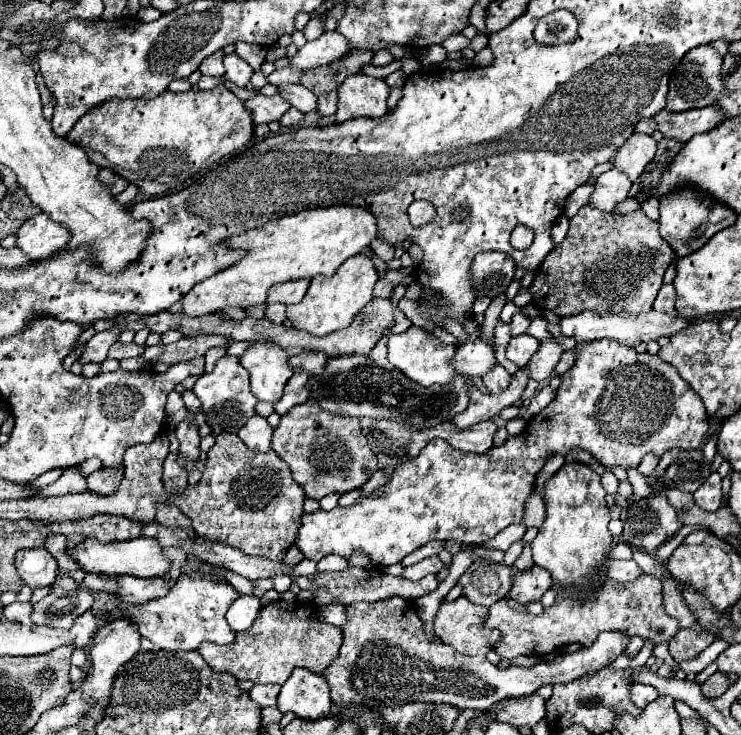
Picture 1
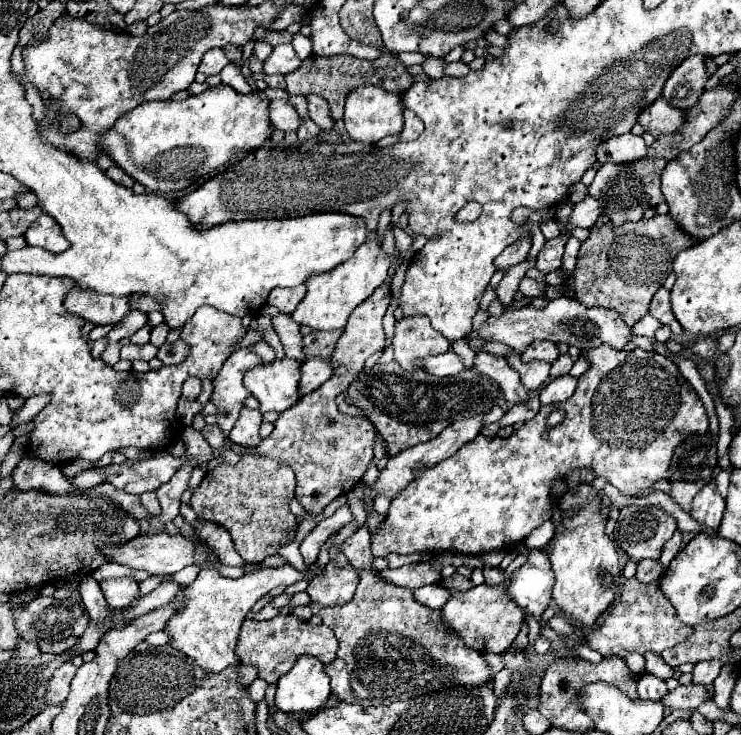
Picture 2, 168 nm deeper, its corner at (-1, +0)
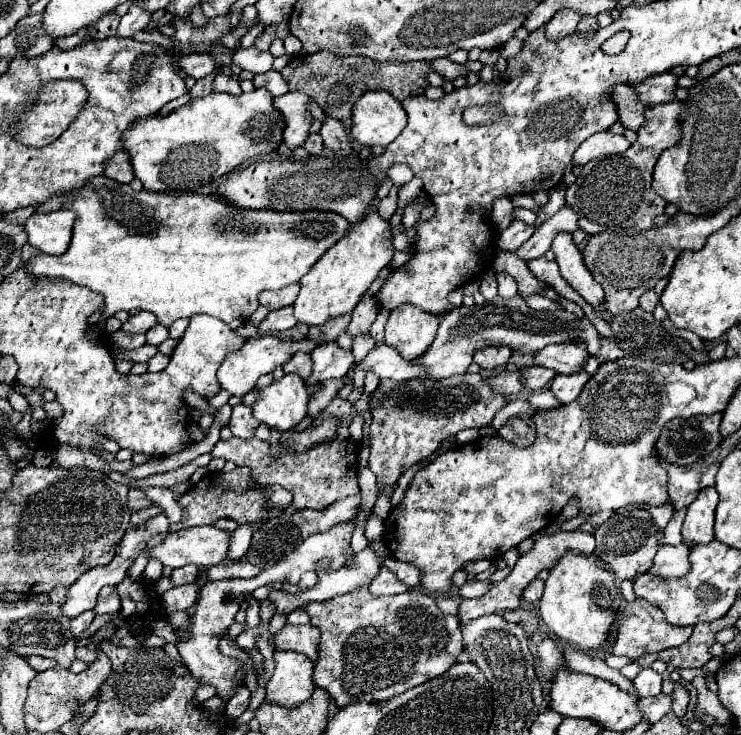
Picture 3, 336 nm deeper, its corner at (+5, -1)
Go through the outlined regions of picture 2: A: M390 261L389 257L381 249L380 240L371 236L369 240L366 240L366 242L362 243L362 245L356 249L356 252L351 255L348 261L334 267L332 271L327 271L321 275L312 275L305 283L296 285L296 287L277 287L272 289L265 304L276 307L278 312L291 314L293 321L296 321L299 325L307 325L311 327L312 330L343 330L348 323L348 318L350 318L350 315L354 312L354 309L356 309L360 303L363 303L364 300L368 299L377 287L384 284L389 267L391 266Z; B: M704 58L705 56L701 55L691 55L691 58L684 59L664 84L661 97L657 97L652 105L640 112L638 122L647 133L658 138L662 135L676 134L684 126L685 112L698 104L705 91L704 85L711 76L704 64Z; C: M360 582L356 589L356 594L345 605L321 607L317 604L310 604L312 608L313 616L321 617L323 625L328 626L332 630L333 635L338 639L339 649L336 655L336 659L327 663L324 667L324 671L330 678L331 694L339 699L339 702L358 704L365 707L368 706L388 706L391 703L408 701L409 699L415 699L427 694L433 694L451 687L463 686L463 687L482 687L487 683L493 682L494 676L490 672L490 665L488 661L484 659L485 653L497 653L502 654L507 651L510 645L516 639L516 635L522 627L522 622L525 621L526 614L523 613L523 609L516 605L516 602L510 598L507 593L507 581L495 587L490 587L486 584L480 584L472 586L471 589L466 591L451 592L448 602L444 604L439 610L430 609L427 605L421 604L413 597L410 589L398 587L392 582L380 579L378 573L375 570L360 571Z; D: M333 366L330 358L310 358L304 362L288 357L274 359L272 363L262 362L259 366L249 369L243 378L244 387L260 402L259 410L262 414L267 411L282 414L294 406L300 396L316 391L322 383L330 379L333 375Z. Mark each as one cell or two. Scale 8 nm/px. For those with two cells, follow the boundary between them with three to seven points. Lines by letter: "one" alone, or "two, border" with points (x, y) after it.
A: two, border (305, 283), (306, 292), (290, 313)
B: two, border (661, 95), (670, 105), (685, 111)
C: two, border (439, 610), (443, 620), (459, 639), (469, 648), (474, 648), (482, 654)
D: two, border (301, 362), (299, 368), (300, 378), (297, 385), (297, 390), (301, 395)

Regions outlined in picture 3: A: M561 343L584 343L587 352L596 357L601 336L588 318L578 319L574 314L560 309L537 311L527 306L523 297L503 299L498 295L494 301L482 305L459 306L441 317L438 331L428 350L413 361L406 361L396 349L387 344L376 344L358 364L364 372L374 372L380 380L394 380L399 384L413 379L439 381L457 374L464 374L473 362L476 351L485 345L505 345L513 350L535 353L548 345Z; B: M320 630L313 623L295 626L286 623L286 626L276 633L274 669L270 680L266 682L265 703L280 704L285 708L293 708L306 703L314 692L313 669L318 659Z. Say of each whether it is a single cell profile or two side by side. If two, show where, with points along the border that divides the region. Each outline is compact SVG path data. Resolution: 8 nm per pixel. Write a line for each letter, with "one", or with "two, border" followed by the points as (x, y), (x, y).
A: two, border (412, 363), (416, 363), (425, 369), (425, 373), (420, 378)
B: two, border (276, 651), (281, 649), (298, 651), (314, 661)

